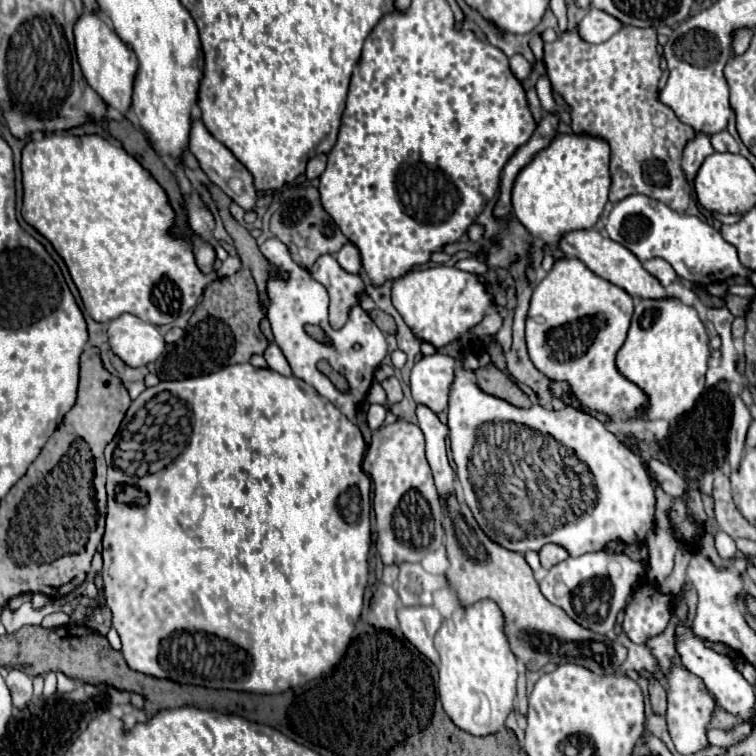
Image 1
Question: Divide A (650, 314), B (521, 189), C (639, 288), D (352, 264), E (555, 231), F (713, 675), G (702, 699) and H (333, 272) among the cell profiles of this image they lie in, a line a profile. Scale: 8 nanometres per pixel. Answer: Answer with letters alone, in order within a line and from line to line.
A
B E
C
D
F
G
H

